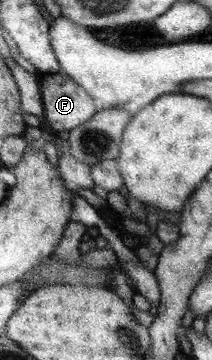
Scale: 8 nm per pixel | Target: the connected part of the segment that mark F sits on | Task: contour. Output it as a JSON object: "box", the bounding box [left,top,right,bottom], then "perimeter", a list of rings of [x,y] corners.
{"box":[40,71,99,131],"perimeter":[[[61,71],[40,76],[40,91],[46,125],[55,131],[79,128],[99,111],[88,91]]]}

